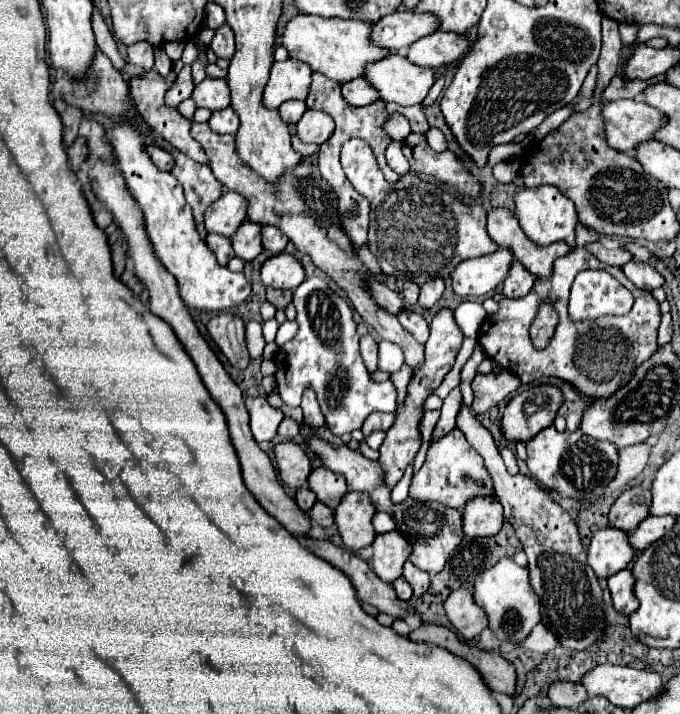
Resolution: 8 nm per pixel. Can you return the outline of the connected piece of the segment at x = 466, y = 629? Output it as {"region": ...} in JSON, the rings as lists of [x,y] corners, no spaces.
{"region":[[[460,588],[452,592],[444,602],[444,610],[464,640],[474,640],[486,628],[486,614],[474,604],[472,590]]]}

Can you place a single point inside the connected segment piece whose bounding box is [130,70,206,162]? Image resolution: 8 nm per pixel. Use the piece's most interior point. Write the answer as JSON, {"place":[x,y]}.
{"place":[148,90]}

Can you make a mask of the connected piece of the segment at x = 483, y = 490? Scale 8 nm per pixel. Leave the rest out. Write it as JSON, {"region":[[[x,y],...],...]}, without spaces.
{"region":[[[458,428],[430,444],[426,462],[420,472],[414,474],[410,484],[410,498],[420,502],[440,502],[450,508],[462,508],[472,496],[484,494],[492,494],[490,474],[484,468],[482,456],[468,444]]]}

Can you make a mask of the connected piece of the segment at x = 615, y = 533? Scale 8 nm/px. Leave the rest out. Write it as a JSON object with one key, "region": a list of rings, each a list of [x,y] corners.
{"region":[[[616,528],[598,530],[588,546],[588,564],[598,578],[610,578],[628,568],[634,550],[628,544],[628,534]]]}

